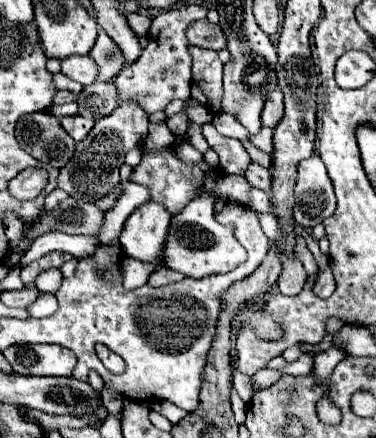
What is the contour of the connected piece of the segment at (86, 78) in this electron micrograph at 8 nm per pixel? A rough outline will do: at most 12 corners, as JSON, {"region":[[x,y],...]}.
{"region":[[71,56],[61,62],[61,72],[89,86],[99,68],[91,56]]}

